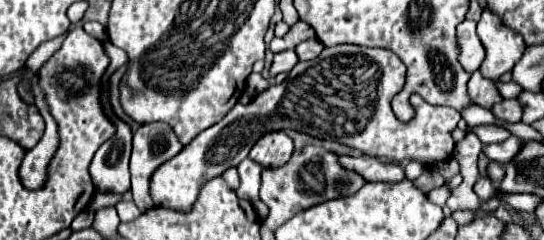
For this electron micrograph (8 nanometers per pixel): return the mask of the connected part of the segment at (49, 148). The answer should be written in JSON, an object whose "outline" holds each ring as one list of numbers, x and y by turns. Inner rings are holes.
{"outline":[[37,75,31,79,31,93,35,97,35,105,39,109,39,113,43,115,45,119,45,135,43,139,25,153,23,157,23,163,21,163,21,169,19,169,19,175,21,175,21,181,27,189,39,189,45,185,47,181,47,169,49,169,49,163,59,147,59,133,57,133,57,121,53,119,51,111,49,111,49,105,45,101,45,95,41,91,41,85,39,85,39,79]]}

